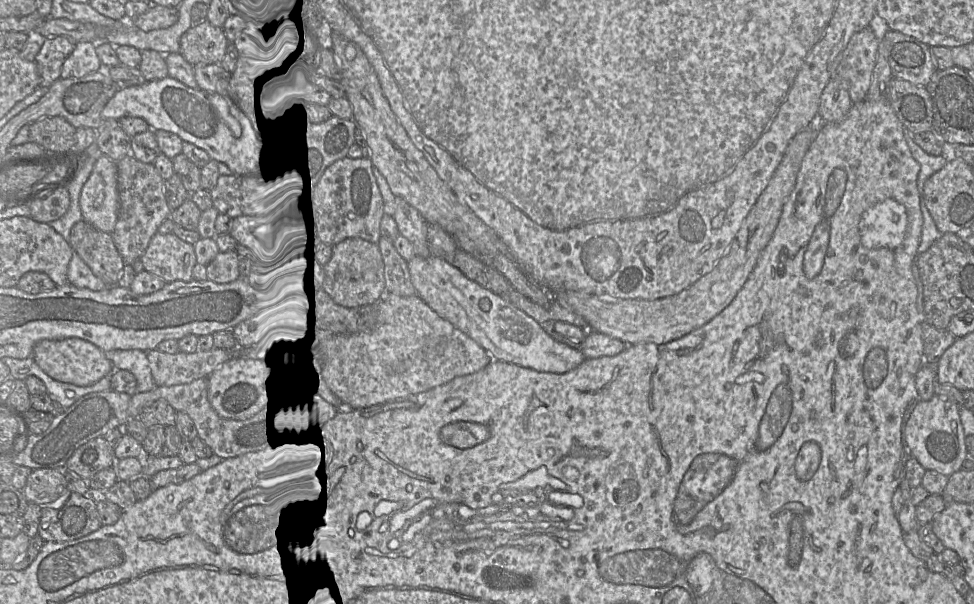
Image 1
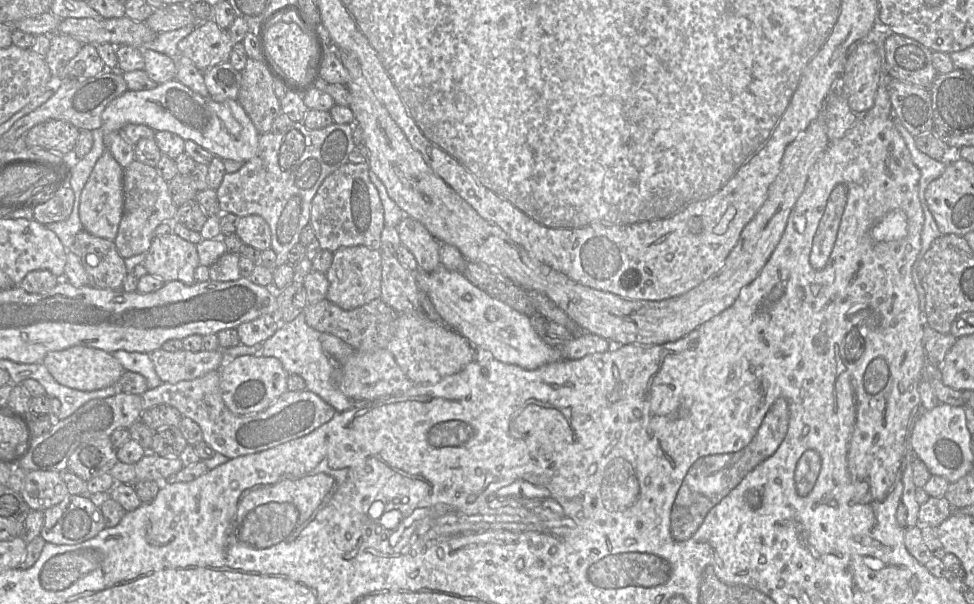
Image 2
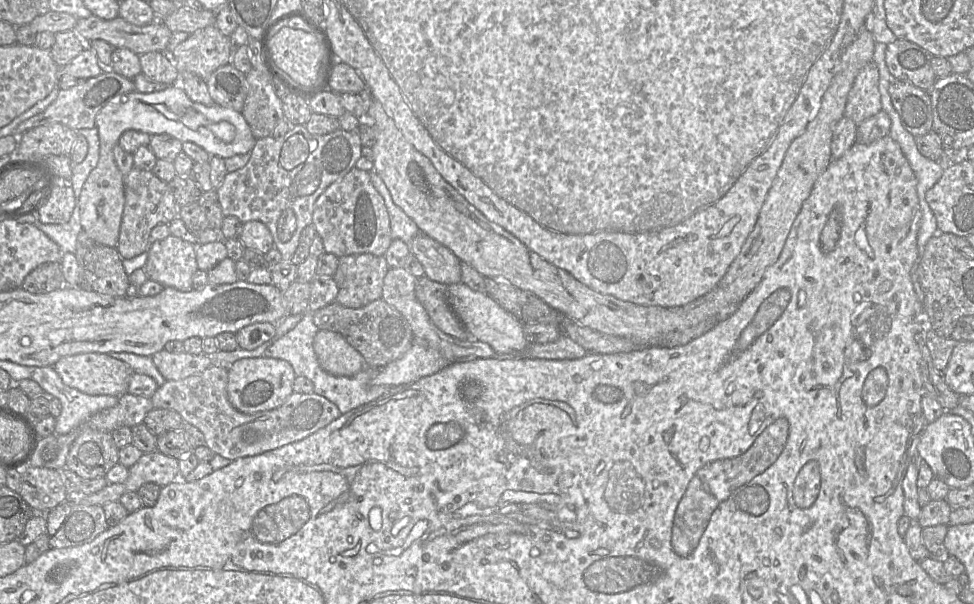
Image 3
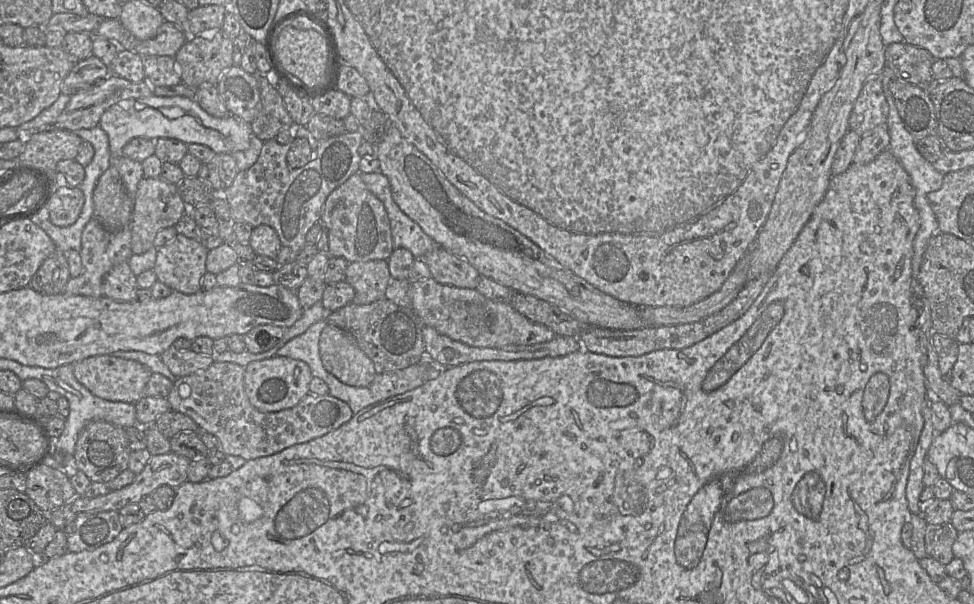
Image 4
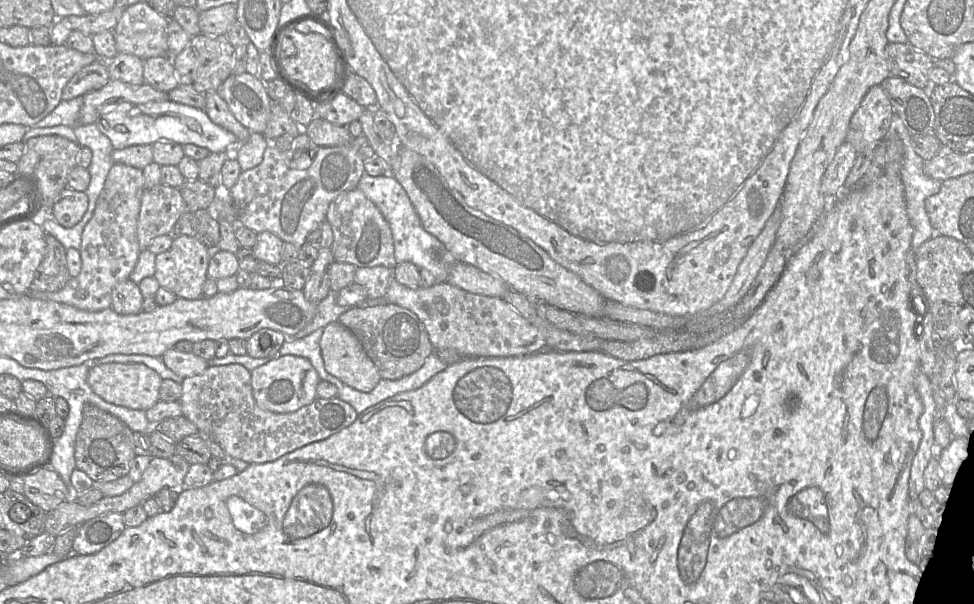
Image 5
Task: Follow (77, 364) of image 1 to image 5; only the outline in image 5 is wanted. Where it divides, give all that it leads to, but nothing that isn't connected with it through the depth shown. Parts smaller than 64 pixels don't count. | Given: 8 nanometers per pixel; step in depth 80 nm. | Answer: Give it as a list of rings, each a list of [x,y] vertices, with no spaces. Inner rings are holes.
[[[106,363],[90,369],[87,382],[93,392],[105,401],[134,410],[147,411],[159,400],[162,378],[143,363]]]

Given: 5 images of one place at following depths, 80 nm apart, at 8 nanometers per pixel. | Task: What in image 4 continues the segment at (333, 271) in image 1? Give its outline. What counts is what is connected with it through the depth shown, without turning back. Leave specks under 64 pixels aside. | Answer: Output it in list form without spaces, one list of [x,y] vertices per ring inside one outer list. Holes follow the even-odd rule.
[[[387,260],[351,262],[345,281],[355,290],[353,304],[366,305],[386,298],[385,291],[391,279]]]

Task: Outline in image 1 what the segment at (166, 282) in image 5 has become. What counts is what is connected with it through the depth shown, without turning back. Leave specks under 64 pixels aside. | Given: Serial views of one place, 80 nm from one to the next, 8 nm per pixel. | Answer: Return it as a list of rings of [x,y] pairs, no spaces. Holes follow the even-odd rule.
[[[157,232],[141,256],[144,270],[154,273],[166,282],[193,279],[197,265],[194,244],[176,234]]]

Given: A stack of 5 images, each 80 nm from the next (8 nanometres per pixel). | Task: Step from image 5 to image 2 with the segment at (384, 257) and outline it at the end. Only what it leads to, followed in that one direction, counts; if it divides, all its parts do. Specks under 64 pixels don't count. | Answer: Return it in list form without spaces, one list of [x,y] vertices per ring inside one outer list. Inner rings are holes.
[[[348,162],[328,175],[312,200],[310,223],[321,248],[335,252],[351,246],[381,249],[384,208],[369,176],[369,163]]]

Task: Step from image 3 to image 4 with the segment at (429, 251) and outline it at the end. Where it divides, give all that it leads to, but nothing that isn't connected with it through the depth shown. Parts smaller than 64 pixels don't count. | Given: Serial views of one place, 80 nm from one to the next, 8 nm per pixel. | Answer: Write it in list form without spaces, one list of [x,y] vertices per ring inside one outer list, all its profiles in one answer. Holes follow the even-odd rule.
[[[438,246],[422,257],[437,282],[460,288],[476,289],[480,273],[465,259]]]

